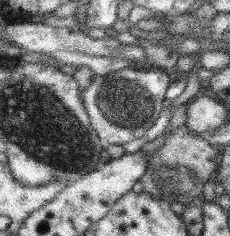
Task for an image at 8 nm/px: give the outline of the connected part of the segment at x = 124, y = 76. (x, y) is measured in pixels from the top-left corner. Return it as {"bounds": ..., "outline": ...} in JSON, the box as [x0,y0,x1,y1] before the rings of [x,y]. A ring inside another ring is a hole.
{"bounds":[80,68,171,145],"outline":[[[125,68],[106,76],[92,75],[92,82],[80,94],[89,112],[92,128],[104,143],[125,145],[144,137],[163,111],[165,95],[171,85],[167,71],[160,69]]]}

